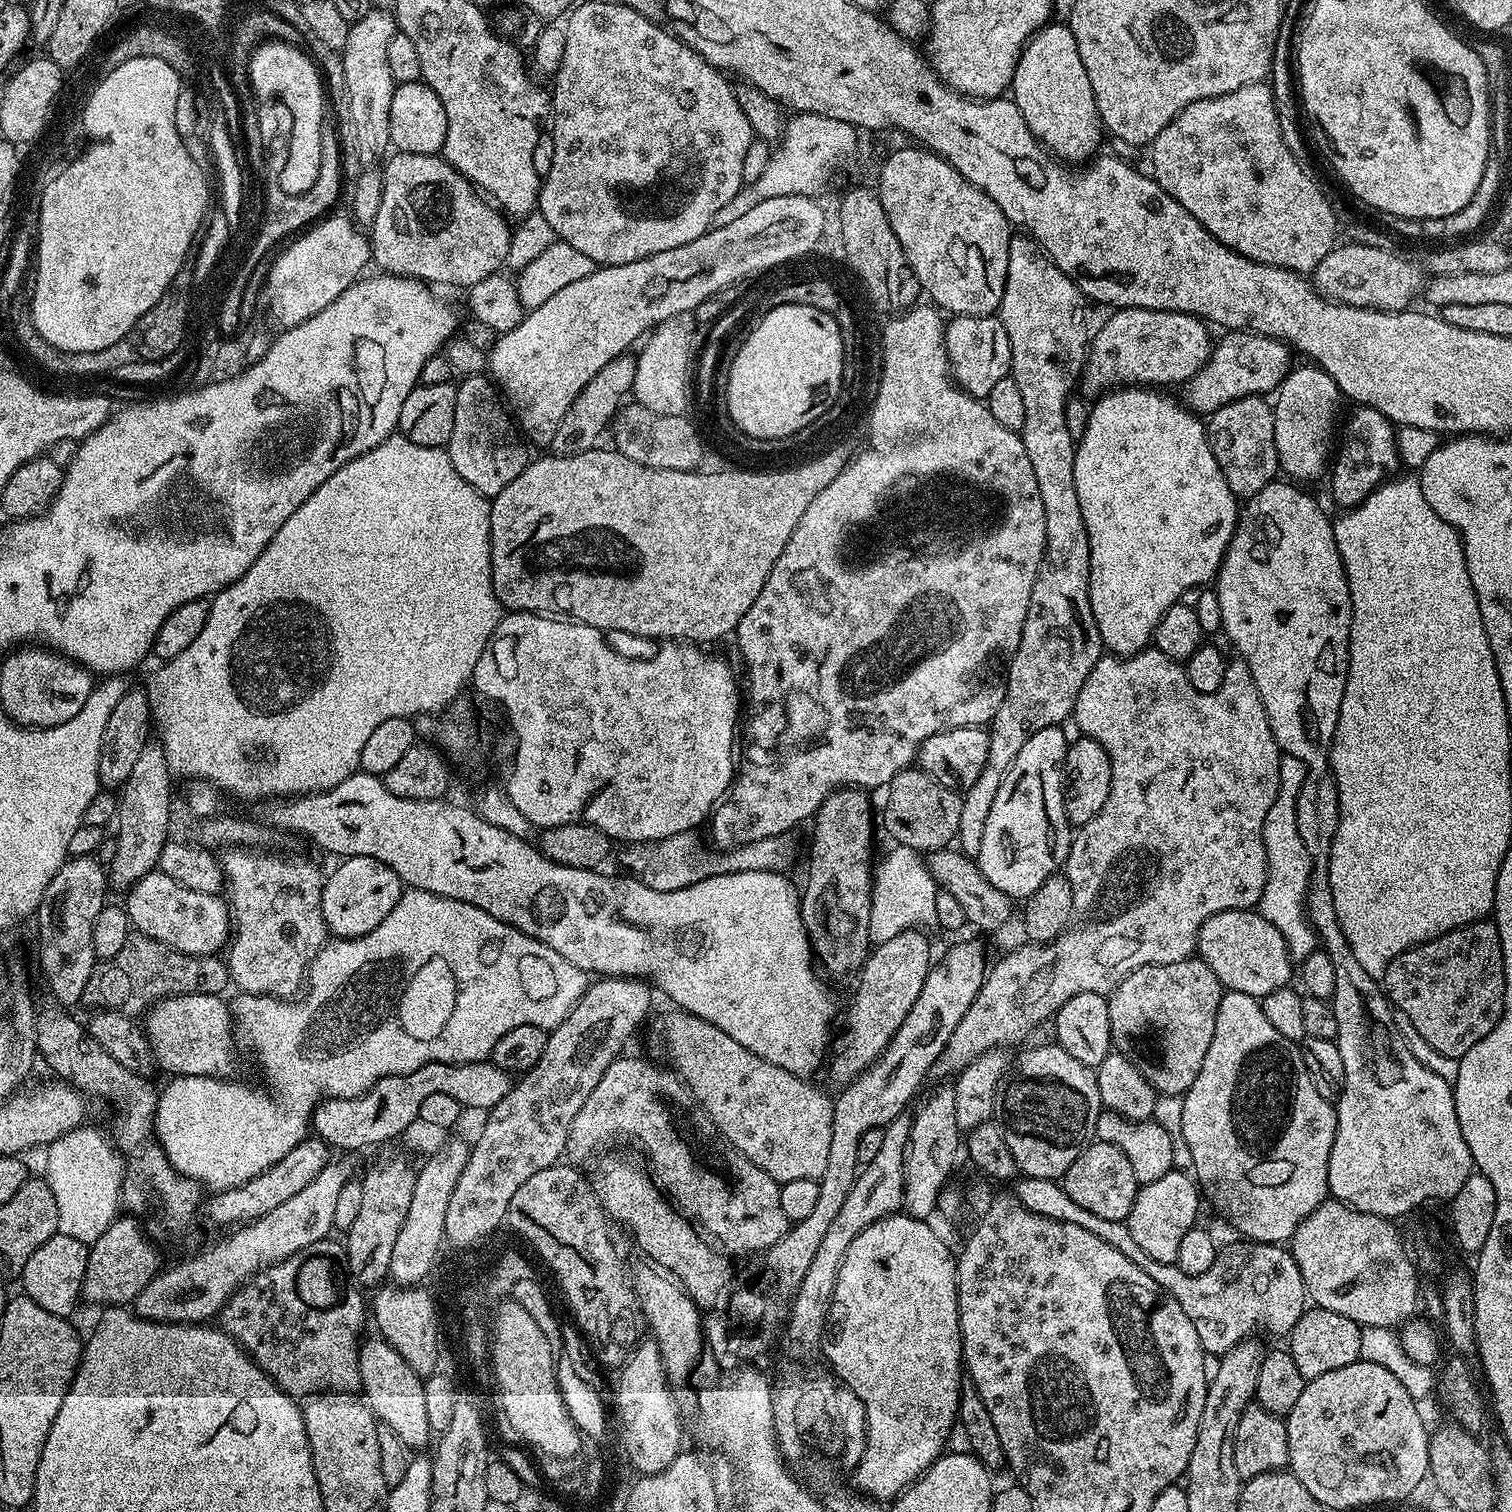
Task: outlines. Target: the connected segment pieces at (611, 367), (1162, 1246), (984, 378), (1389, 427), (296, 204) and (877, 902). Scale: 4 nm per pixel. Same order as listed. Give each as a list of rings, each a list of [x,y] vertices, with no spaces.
[[[628,354],[620,355],[617,359],[608,362],[579,392],[578,398],[571,403],[562,421],[555,430],[554,438],[549,447],[557,456],[573,456],[588,452],[597,445],[600,434],[609,427],[614,415],[618,412],[626,394],[631,393],[636,373],[636,361]]]
[[[1173,1170],[1162,1176],[1158,1181],[1141,1184],[1136,1189],[1134,1206],[1126,1221],[1134,1242],[1155,1258],[1158,1262],[1175,1264],[1178,1249],[1186,1230],[1197,1223],[1196,1215],[1202,1205],[1202,1193],[1193,1177],[1184,1170]]]
[[[953,315],[944,325],[944,349],[952,378],[971,396],[987,398],[991,388],[1009,375],[1012,366],[1010,338],[1006,326],[995,316]]]
[[[1363,406],[1353,408],[1356,409],[1349,414],[1348,421],[1345,424],[1343,421],[1342,435],[1339,437],[1338,447],[1330,464],[1332,496],[1344,510],[1354,508],[1363,502],[1401,467],[1400,455],[1396,449],[1396,428],[1392,421],[1385,418],[1376,408]]]
[[[325,122],[322,126],[322,162],[318,178],[314,178],[314,186],[310,186],[310,190],[302,194],[272,192],[272,204],[268,204],[268,224],[264,224],[263,231],[260,232],[260,237],[252,250],[252,260],[256,260],[256,256],[262,256],[260,252],[267,257],[275,244],[283,245],[289,238],[317,223],[325,213],[332,210],[327,208],[335,206],[336,199],[340,196],[340,184],[342,185],[342,147],[340,148],[340,140],[336,137],[335,126],[332,122]]]
[[[905,844],[892,847],[888,856],[879,861],[872,885],[872,910],[870,916],[870,926],[868,927],[868,938],[873,945],[888,942],[895,935],[909,931],[913,928],[928,930],[928,927],[937,925],[937,914],[935,911],[935,899],[940,891],[936,880],[929,873],[927,863],[915,848]]]

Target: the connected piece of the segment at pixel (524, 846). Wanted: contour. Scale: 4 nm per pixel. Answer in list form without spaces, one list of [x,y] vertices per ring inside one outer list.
[[[358,770],[350,778],[338,782],[338,786],[327,788],[324,792],[273,799],[269,803],[272,805],[265,810],[263,819],[273,829],[285,828],[288,832],[301,832],[306,839],[313,840],[326,851],[337,852],[337,857],[369,856],[374,858],[378,862],[390,866],[390,870],[394,870],[394,874],[398,874],[401,885],[408,888],[426,890],[435,896],[445,896],[451,900],[464,900],[467,904],[478,906],[480,910],[486,910],[486,914],[498,918],[503,924],[510,924],[519,932],[526,933],[530,938],[542,941],[546,946],[550,946],[550,950],[558,950],[558,954],[562,954],[562,958],[566,958],[566,962],[578,966],[586,974],[595,974],[600,978],[626,976],[651,982],[657,989],[660,987],[676,1003],[673,1005],[677,1009],[694,1014],[714,1026],[718,1026],[718,1030],[730,1034],[730,1038],[734,1038],[734,1042],[738,1042],[738,1046],[746,1046],[746,1050],[758,1054],[758,1058],[766,1058],[766,1062],[774,1062],[774,1066],[782,1066],[782,1070],[790,1070],[790,1074],[812,1078],[812,1075],[819,1068],[821,1071],[826,1060],[826,1053],[830,1048],[828,988],[820,981],[821,973],[814,963],[812,941],[808,937],[808,928],[800,913],[801,893],[786,877],[779,876],[779,871],[708,874],[705,875],[705,880],[704,877],[697,878],[690,886],[682,889],[670,890],[669,892],[652,890],[631,874],[603,876],[603,871],[600,870],[571,868],[568,865],[556,864],[554,861],[548,860],[535,843],[522,837],[516,837],[504,829],[499,829],[498,826],[489,824],[471,807],[469,809],[463,808],[462,805],[451,804],[450,801],[451,799],[448,798],[443,800],[398,798],[398,794],[386,790],[381,777]]]

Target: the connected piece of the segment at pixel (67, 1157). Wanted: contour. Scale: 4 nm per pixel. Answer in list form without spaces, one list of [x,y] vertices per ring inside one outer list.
[[[88,1127],[70,1130],[47,1145],[44,1168],[50,1190],[54,1190],[54,1202],[58,1202],[59,1235],[78,1238],[78,1242],[91,1246],[117,1219],[124,1164],[106,1136],[104,1141],[98,1129]]]

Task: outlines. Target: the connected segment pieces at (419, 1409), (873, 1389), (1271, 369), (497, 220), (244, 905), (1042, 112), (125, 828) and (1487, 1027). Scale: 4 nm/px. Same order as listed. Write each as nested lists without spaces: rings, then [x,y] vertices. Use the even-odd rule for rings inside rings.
[[[365,1339],[360,1346],[360,1388],[366,1401],[379,1423],[390,1426],[409,1450],[424,1450],[433,1439],[430,1422],[426,1422],[426,1394],[424,1380],[417,1372],[406,1366],[402,1354],[394,1350],[384,1339]]]
[[[907,1214],[888,1216],[870,1225],[846,1250],[846,1258],[838,1270],[838,1282],[834,1286],[832,1304],[828,1307],[828,1322],[822,1337],[824,1356],[832,1363],[834,1371],[840,1375],[839,1383],[849,1388],[861,1399],[865,1407],[867,1440],[864,1457],[858,1468],[858,1489],[863,1495],[881,1502],[891,1502],[904,1489],[914,1483],[945,1451],[952,1428],[957,1427],[960,1414],[960,1382],[962,1379],[962,1357],[964,1342],[960,1339],[960,1298],[956,1291],[956,1256],[948,1249],[948,1244],[931,1228],[928,1220],[915,1220]]]
[[[1228,330],[1223,334],[1225,336],[1221,340],[1215,341],[1212,353],[1208,355],[1208,360],[1182,385],[1183,403],[1197,414],[1211,414],[1238,398],[1267,397],[1269,394],[1275,393],[1279,389],[1280,383],[1287,378],[1294,364],[1293,353],[1290,351],[1289,345],[1275,336],[1263,336],[1255,330]]]
[[[396,152],[395,154],[389,155],[387,160],[388,165],[383,165],[382,168],[384,173],[384,181],[382,182],[382,206],[378,206],[378,214],[370,226],[372,260],[374,264],[380,267],[377,269],[381,273],[389,276],[409,276],[411,280],[423,280],[429,286],[437,286],[436,284],[457,284],[461,290],[467,290],[472,285],[482,282],[482,278],[490,278],[491,276],[497,275],[505,267],[504,259],[510,250],[513,229],[511,227],[508,228],[507,222],[509,223],[509,221],[506,219],[505,213],[499,207],[489,203],[461,172],[454,170],[454,166],[450,166],[447,160],[441,158],[439,155],[427,156],[426,154]]]
[[[228,850],[223,853],[222,865],[230,916],[234,921],[234,931],[226,948],[231,983],[235,987],[237,984],[241,993],[295,997],[305,983],[313,958],[320,953],[330,936],[322,914],[325,873],[320,873],[319,866],[312,860],[303,860],[300,856],[275,856],[272,850]]]
[[[1056,23],[1045,24],[1024,45],[1024,53],[1020,55],[1020,61],[1016,63],[1014,70],[1010,96],[1016,105],[1016,111],[1022,114],[1025,128],[1032,132],[1041,145],[1055,159],[1072,166],[1080,166],[1091,161],[1099,153],[1096,151],[1100,148],[1100,139],[1106,136],[1106,129],[1100,123],[1096,95],[1090,86],[1086,66],[1082,66],[1082,54],[1078,54],[1078,42],[1074,42],[1074,34],[1067,23]]]
[[[149,742],[144,747],[130,778],[122,785],[123,794],[119,797],[118,823],[116,828],[116,853],[112,856],[112,868],[107,869],[111,887],[131,889],[132,885],[150,874],[159,865],[163,846],[170,839],[168,815],[172,812],[173,777],[168,770],[163,747]]]
[[[1481,918],[1475,924],[1466,924],[1398,954],[1383,974],[1382,987],[1395,1011],[1406,1014],[1414,1030],[1418,1030],[1418,1034],[1438,1050],[1438,1054],[1459,1060],[1470,1046],[1474,1046],[1474,1042],[1482,1042],[1482,1038],[1494,1030],[1504,1013],[1504,959],[1495,923]]]

